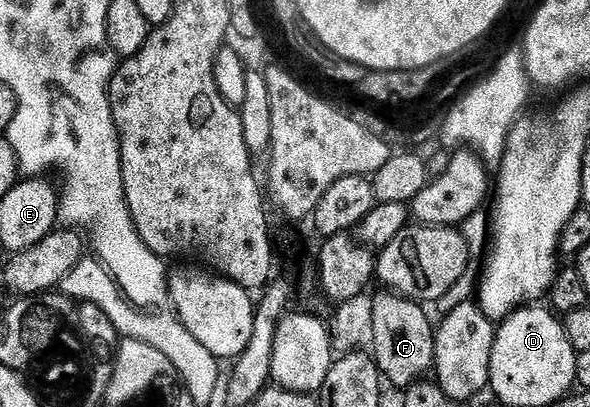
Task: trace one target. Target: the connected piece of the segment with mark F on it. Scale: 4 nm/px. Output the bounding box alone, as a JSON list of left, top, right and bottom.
[370,290,435,389]

